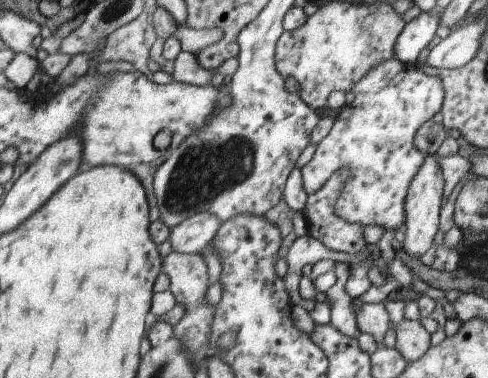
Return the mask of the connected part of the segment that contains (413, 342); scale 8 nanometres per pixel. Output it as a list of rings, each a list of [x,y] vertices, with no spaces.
[[[403,319],[395,326],[395,348],[405,358],[405,362],[417,361],[431,347],[431,336],[421,321]]]

